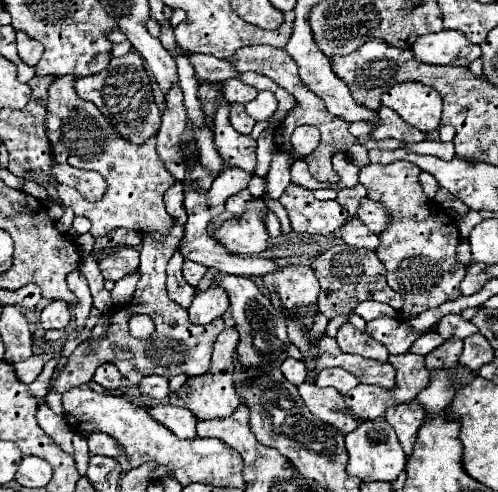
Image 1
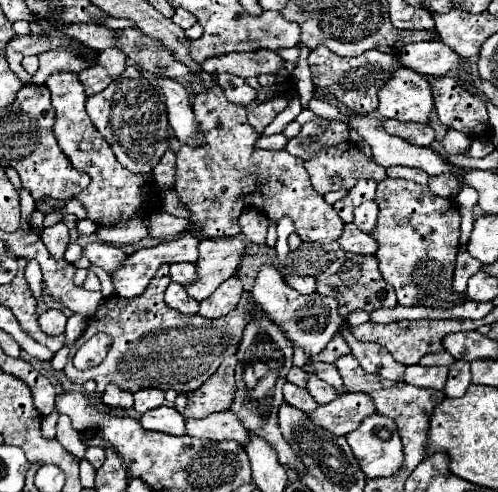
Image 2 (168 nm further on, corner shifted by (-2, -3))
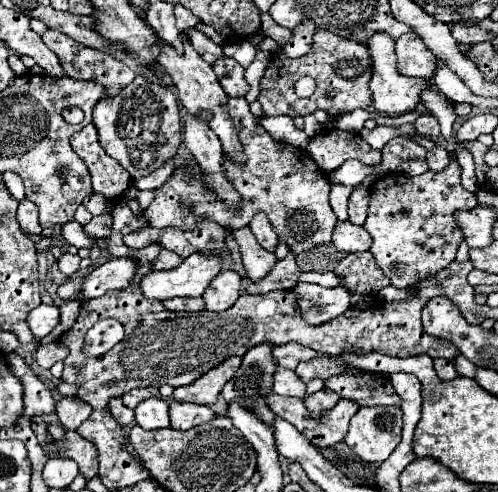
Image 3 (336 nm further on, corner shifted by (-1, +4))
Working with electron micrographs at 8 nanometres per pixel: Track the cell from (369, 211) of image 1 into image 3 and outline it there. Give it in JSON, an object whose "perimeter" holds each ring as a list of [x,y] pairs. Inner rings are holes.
{"perimeter":[[[363,183],[353,187],[353,193],[349,197],[349,221],[353,225],[363,225],[367,219],[369,209],[369,191]]]}

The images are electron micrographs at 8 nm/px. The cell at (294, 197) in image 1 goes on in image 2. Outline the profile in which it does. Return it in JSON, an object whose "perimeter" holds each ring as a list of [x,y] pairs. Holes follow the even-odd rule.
{"perimeter":[[[210,88],[210,92],[202,92],[202,96],[194,96],[192,102],[194,116],[200,124],[200,134],[204,138],[204,144],[190,146],[182,144],[182,148],[176,152],[176,184],[178,196],[182,204],[186,204],[192,212],[190,216],[190,230],[200,230],[204,238],[212,236],[236,236],[240,232],[238,216],[244,208],[258,208],[264,212],[272,222],[276,222],[280,216],[290,216],[296,224],[296,234],[306,242],[334,242],[342,234],[344,222],[338,216],[338,212],[324,202],[320,194],[312,190],[308,172],[302,168],[302,160],[296,156],[290,156],[286,150],[254,150],[254,142],[260,134],[248,124],[246,120],[246,108],[232,104],[226,100],[222,88]]]}

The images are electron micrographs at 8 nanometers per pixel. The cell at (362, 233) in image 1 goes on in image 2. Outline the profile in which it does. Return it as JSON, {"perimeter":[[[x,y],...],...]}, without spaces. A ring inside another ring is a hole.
{"perimeter":[[[344,224],[344,232],[338,238],[338,244],[346,252],[356,252],[356,254],[376,254],[376,240],[370,234],[364,234],[358,230],[354,224]]]}

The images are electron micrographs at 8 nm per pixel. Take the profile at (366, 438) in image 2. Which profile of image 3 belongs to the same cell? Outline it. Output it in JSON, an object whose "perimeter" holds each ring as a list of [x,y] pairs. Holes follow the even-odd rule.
{"perimeter":[[[361,407],[343,439],[347,447],[363,461],[385,461],[401,443],[403,411],[399,407]]]}

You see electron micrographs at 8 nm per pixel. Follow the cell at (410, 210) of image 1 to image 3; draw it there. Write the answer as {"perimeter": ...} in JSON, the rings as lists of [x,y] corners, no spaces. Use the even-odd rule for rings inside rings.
{"perimeter":[[[455,151],[449,155],[451,161],[443,171],[427,171],[419,177],[387,173],[369,187],[369,217],[363,225],[373,237],[369,251],[397,289],[417,285],[455,259],[463,239],[455,211],[473,209],[477,205],[477,197],[461,187],[461,165]]]}

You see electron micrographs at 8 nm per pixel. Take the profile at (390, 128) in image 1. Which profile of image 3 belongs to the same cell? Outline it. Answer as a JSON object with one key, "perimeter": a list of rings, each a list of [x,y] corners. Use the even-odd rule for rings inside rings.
{"perimeter":[[[421,115],[415,121],[415,129],[419,135],[423,137],[439,137],[441,129],[439,129],[439,121],[433,115]]]}

